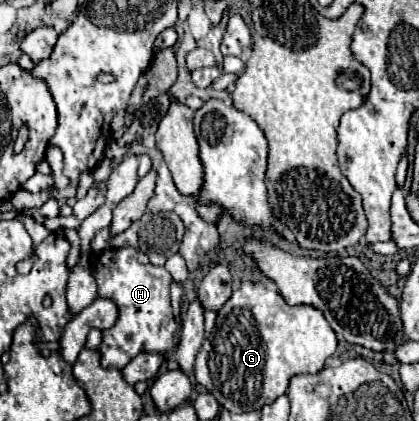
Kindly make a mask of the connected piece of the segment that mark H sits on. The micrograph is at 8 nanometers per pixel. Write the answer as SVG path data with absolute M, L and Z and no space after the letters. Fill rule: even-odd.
M134 247L106 249L102 255L92 257L92 267L98 281L98 295L112 299L120 311L116 325L102 331L102 365L124 369L142 351L168 351L174 345L174 331L178 327L170 307L170 273L164 267L138 263L138 253Z

